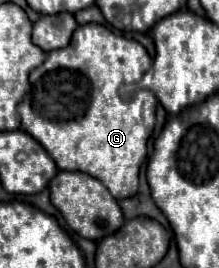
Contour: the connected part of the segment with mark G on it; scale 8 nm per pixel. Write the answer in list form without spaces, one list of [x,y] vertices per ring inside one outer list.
[[[101,24],[79,26],[71,36],[67,48],[53,50],[51,54],[47,54],[45,62],[31,72],[29,92],[17,106],[21,130],[31,134],[47,150],[47,154],[51,154],[59,170],[91,174],[107,186],[113,198],[129,198],[137,192],[139,186],[139,168],[147,156],[147,140],[155,126],[157,98],[149,90],[143,90],[137,94],[135,100],[121,102],[117,88],[123,84],[139,82],[149,70],[149,66],[151,58],[139,42],[117,36]]]

